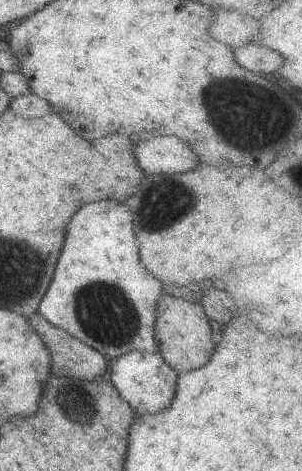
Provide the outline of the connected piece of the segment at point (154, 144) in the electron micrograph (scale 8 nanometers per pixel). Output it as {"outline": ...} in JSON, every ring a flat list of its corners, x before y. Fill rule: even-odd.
{"outline":[[158,136,148,141,140,140,134,149,136,163,148,174,184,173,199,163,190,146,178,137]]}

